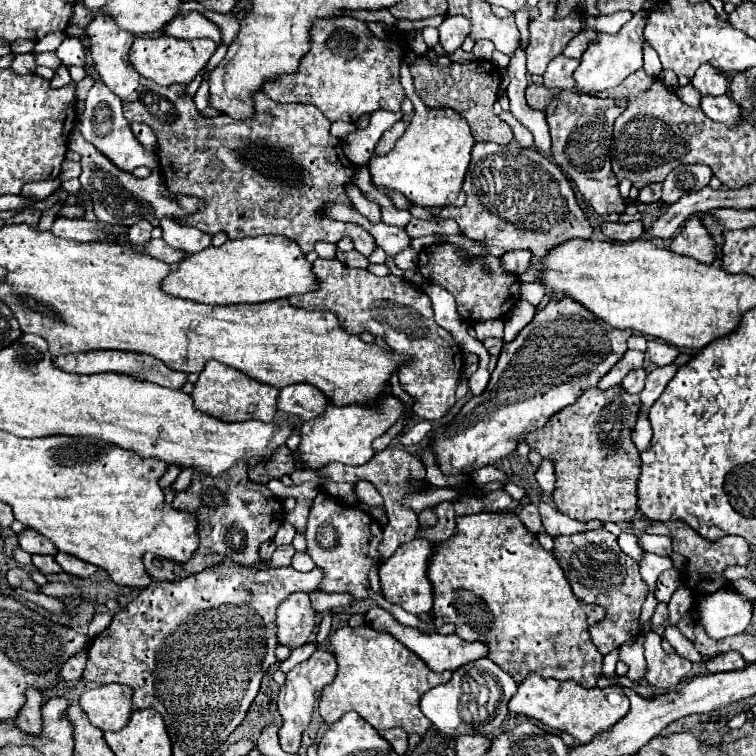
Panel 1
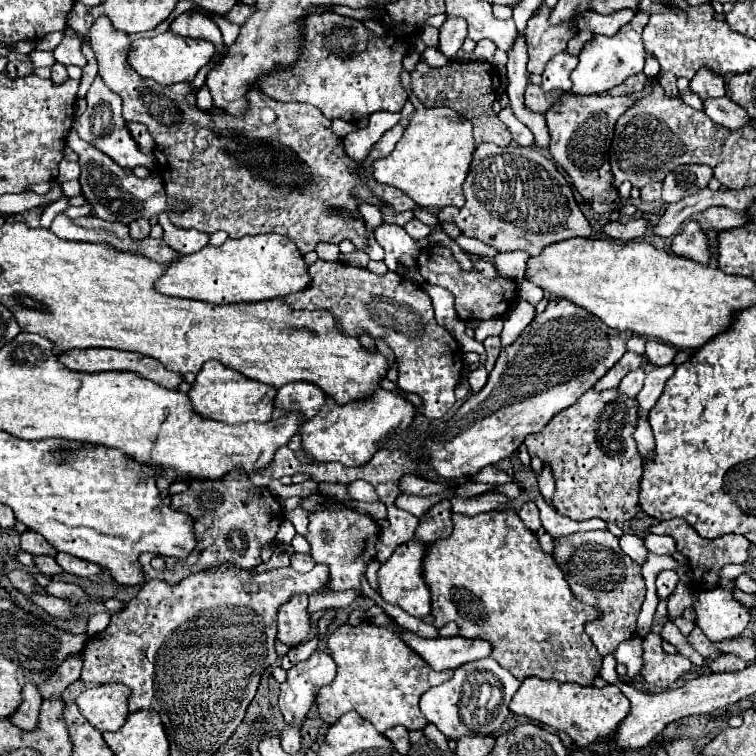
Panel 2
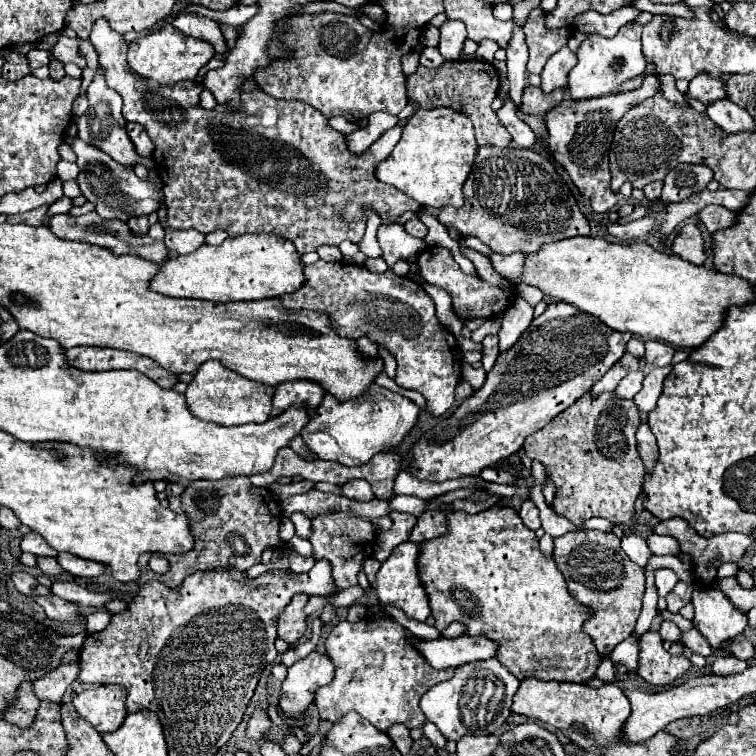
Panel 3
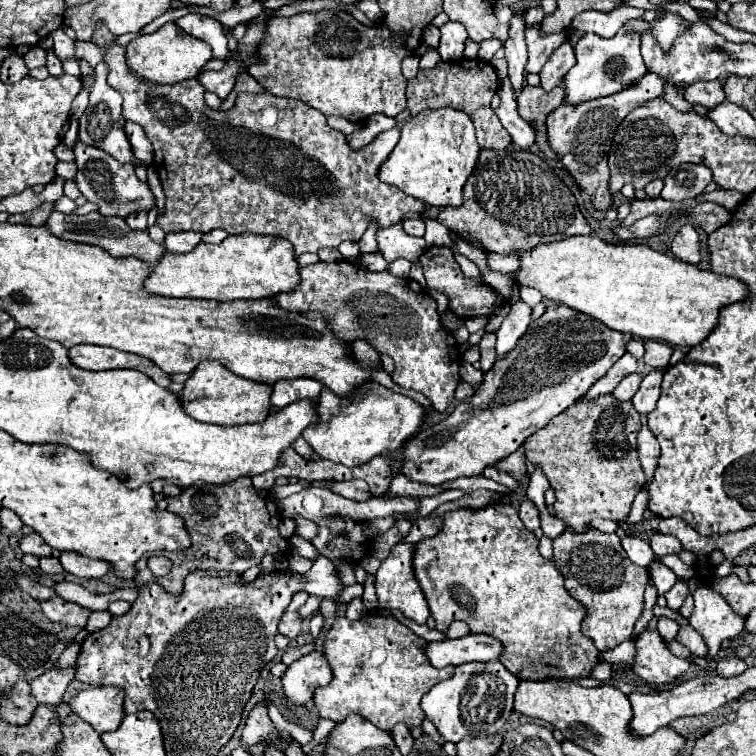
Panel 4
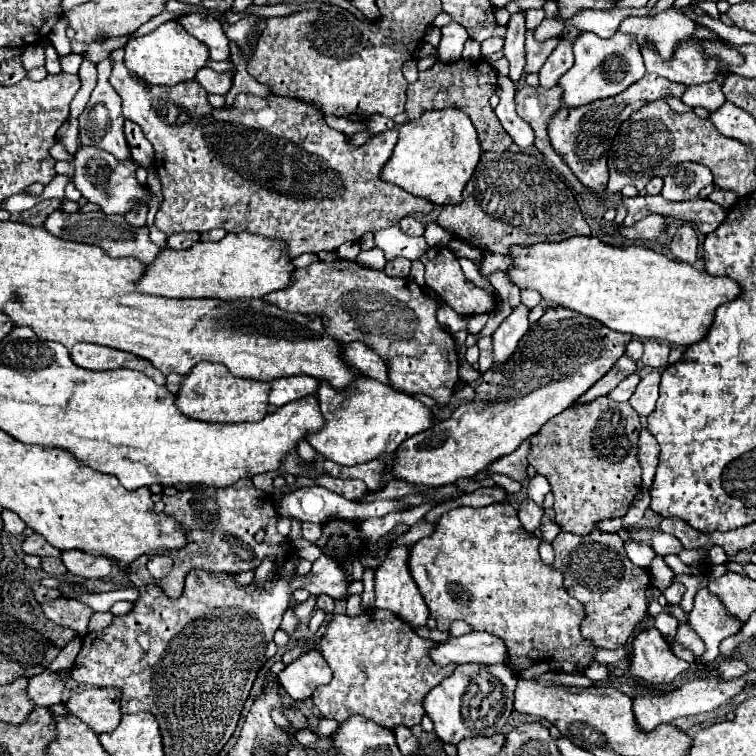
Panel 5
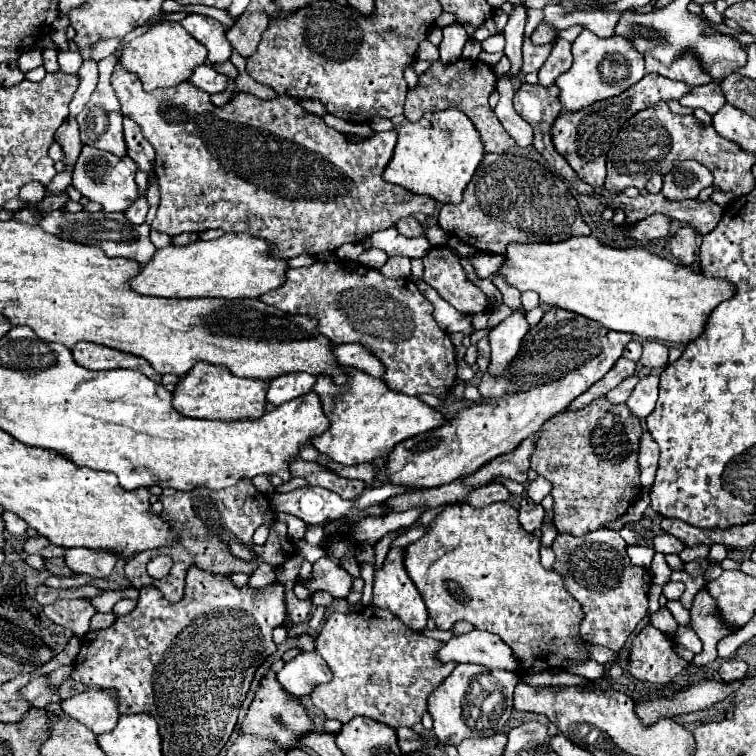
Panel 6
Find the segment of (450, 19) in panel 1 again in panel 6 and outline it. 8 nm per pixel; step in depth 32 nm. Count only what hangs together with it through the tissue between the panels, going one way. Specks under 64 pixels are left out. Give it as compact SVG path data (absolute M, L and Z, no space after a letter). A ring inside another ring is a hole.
M456 22L450 24L450 26L444 26L442 32L444 32L444 38L442 38L440 46L438 46L440 60L444 64L452 64L452 62L462 58L462 48L464 48L464 44L468 40L468 34L464 32L464 26L456 24Z

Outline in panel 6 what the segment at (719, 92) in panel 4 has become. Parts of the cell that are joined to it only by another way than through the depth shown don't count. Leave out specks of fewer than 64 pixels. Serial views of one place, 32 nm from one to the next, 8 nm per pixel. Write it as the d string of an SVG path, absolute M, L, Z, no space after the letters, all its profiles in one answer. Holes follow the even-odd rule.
M710 82L710 84L702 84L702 86L694 86L692 92L686 92L680 98L682 106L688 108L704 108L708 114L716 114L722 106L724 106L724 94L720 90L718 82Z

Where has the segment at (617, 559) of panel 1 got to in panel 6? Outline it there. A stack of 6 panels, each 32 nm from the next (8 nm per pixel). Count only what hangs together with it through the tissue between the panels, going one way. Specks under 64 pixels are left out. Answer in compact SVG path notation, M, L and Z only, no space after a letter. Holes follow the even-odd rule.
M600 528L582 538L558 534L552 550L556 552L554 570L562 574L564 588L582 604L586 614L580 624L580 636L590 644L618 652L636 630L638 622L648 614L646 590L652 582L650 572L630 562L626 542L616 530Z

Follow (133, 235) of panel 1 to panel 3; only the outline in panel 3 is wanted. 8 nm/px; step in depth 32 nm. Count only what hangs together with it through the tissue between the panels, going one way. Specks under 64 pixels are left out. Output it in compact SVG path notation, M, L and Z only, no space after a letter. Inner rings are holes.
M140 216L140 218L132 218L132 220L128 220L128 226L130 226L130 230L132 230L132 234L148 234L148 218L144 218L144 216Z

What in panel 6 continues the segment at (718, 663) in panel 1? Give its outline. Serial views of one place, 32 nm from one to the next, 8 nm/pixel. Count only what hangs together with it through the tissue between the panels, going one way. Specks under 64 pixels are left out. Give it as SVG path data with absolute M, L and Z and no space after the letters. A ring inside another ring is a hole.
M726 660L720 664L720 670L718 670L720 678L724 682L732 682L732 680L742 680L746 674L748 674L748 666L746 662L742 660Z

